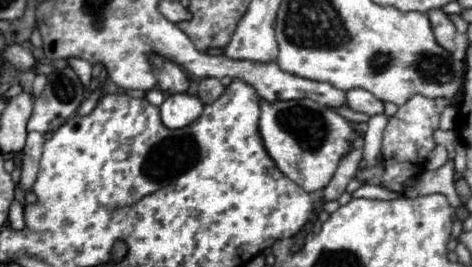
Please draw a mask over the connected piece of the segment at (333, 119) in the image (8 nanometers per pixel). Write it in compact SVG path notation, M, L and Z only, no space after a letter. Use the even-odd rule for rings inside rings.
M311 99L275 103L263 101L259 131L267 153L281 169L281 173L285 173L307 193L321 191L331 181L337 169L337 161L349 151L349 141L355 133L353 125L347 119L337 115L333 109L321 105L317 107L317 103Z

